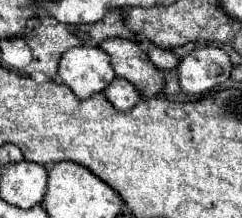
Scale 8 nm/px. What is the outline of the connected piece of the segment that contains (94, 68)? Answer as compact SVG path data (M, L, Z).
M75 46L61 54L57 76L77 98L89 98L91 94L103 92L107 82L115 78L115 72L103 50L95 46Z

